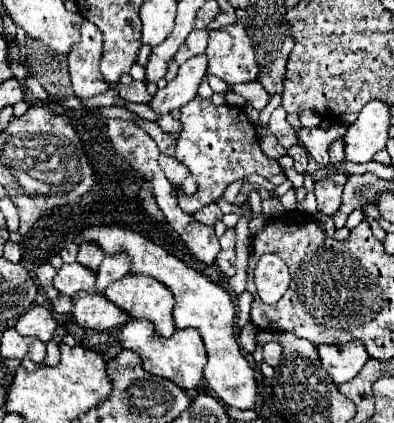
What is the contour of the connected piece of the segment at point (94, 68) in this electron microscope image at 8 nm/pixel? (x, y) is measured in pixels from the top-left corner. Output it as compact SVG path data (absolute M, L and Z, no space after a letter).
M84 21L80 27L80 41L72 45L68 53L68 69L72 79L72 89L76 97L94 97L108 89L98 71L98 61L102 57L102 33L100 29Z

